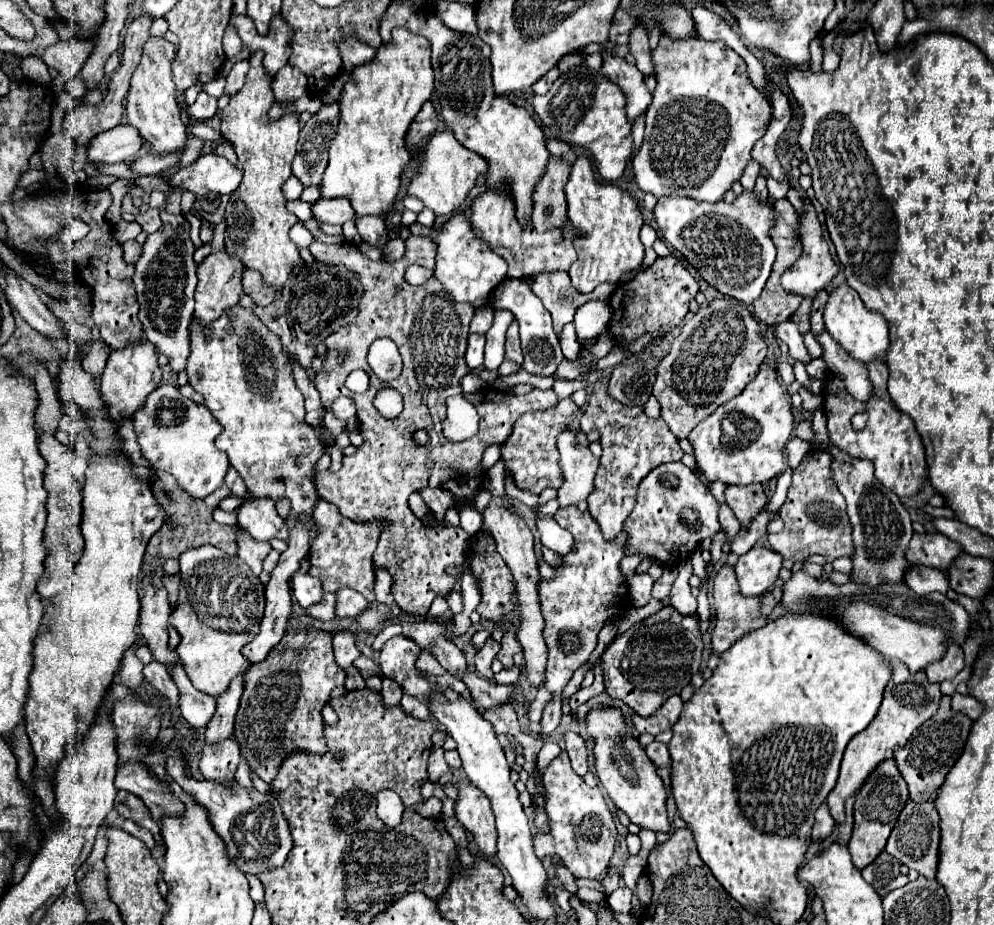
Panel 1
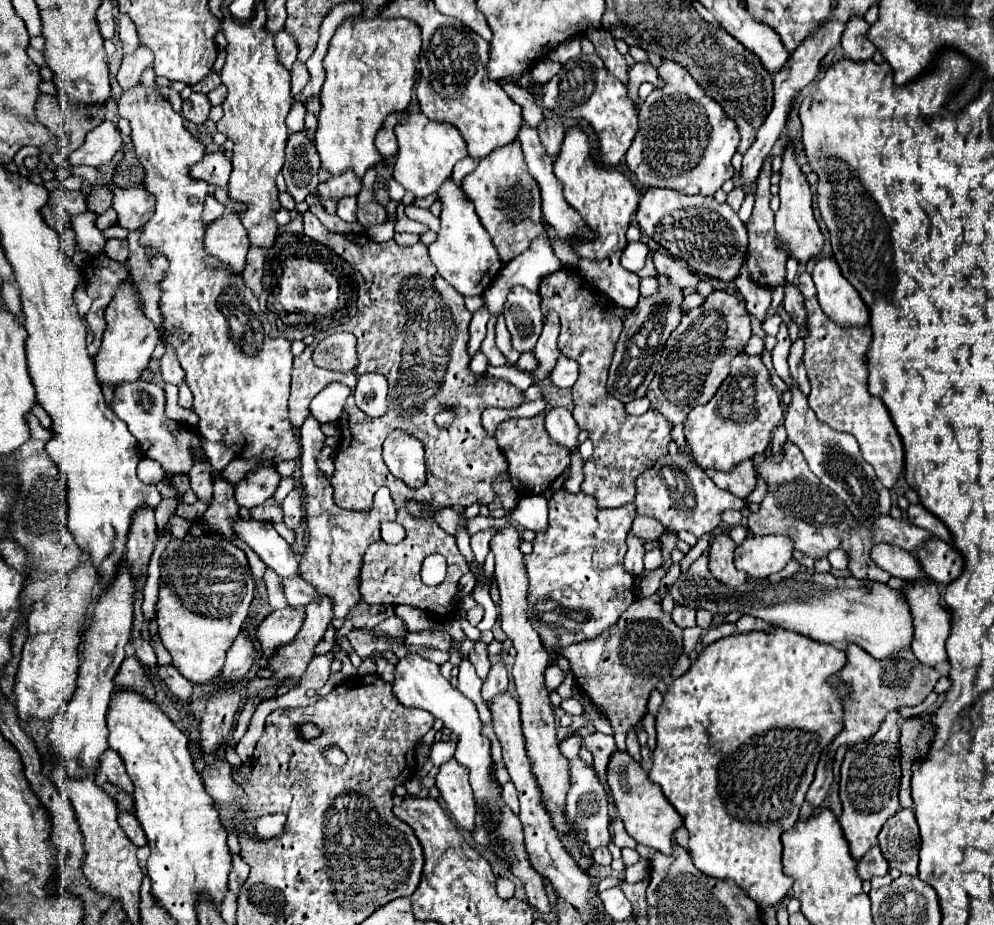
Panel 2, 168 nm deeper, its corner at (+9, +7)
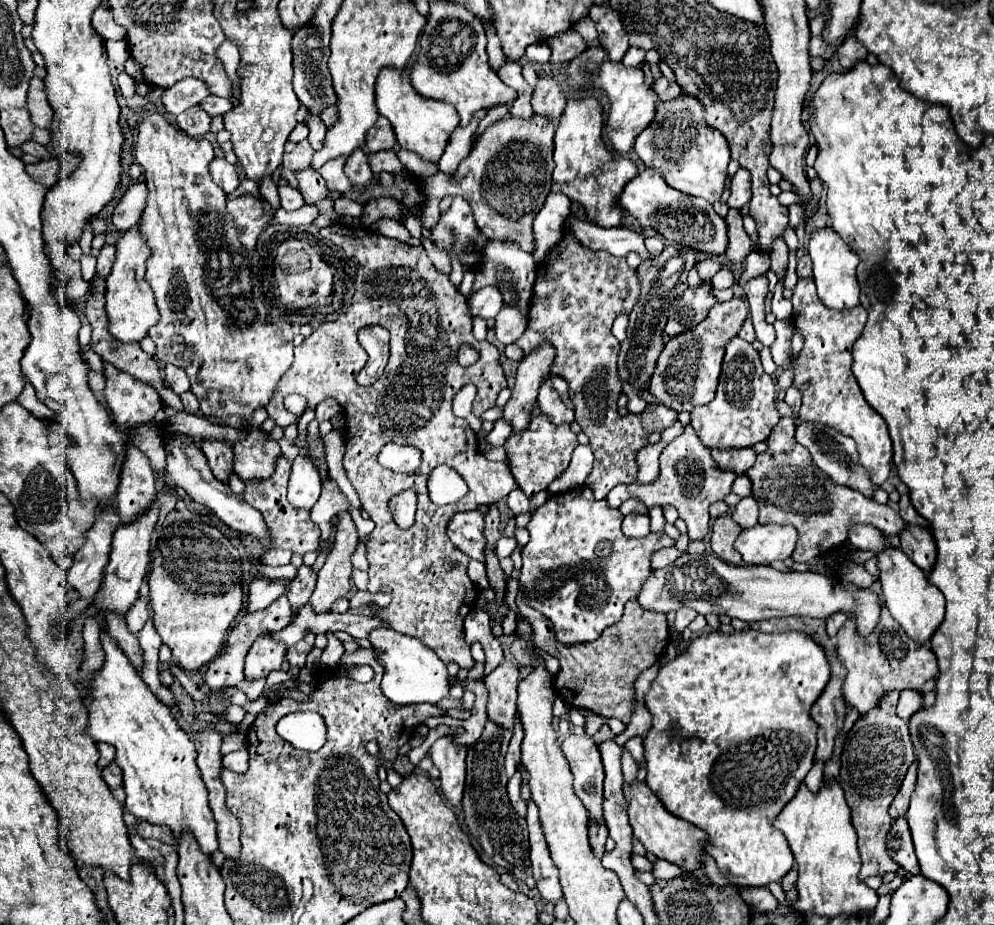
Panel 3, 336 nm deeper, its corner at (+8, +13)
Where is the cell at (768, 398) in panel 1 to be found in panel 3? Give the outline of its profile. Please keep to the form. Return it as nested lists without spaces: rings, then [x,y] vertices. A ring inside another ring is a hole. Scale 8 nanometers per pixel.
[[[734,337],[726,345],[720,385],[714,401],[704,407],[696,407],[692,413],[692,427],[706,447],[750,447],[758,441],[766,441],[780,415],[776,411],[776,385],[770,375],[764,373],[758,351],[744,339]]]

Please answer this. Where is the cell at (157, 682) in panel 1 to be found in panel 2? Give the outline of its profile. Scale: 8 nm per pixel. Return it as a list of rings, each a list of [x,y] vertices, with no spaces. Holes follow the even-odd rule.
[[[139,637],[139,639],[133,641],[133,649],[135,649],[137,659],[139,659],[145,667],[155,667],[155,665],[157,665],[157,655],[155,655],[155,651],[153,651],[153,647],[151,647],[149,641],[145,641],[145,639]]]

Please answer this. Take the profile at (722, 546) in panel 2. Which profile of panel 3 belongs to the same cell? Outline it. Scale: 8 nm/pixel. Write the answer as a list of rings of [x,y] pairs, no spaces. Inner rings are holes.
[[[722,515],[714,521],[712,525],[712,539],[710,539],[710,545],[712,545],[712,551],[724,559],[726,563],[732,563],[732,565],[738,565],[742,561],[742,555],[732,547],[732,543],[736,541],[736,537],[740,535],[742,527],[730,517],[730,515]]]

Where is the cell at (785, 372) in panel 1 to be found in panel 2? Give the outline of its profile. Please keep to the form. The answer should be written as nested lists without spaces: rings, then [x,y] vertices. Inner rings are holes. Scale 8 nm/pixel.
[[[751,337],[749,339],[749,343],[745,345],[745,353],[749,353],[749,355],[763,355],[763,349],[765,349],[765,343],[763,343],[763,339],[761,337]]]

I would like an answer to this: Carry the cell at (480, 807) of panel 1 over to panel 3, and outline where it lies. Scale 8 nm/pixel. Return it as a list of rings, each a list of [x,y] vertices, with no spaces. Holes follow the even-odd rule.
[[[444,735],[430,747],[430,757],[440,769],[440,787],[452,805],[462,803],[466,775],[466,747],[454,743],[456,735]]]

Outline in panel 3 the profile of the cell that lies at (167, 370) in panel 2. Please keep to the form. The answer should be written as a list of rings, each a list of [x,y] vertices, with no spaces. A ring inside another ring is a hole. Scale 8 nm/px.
[[[166,365],[164,369],[164,379],[166,379],[166,385],[176,393],[176,395],[182,395],[186,391],[190,391],[190,383],[188,383],[188,375],[182,373],[178,367],[174,365]]]

